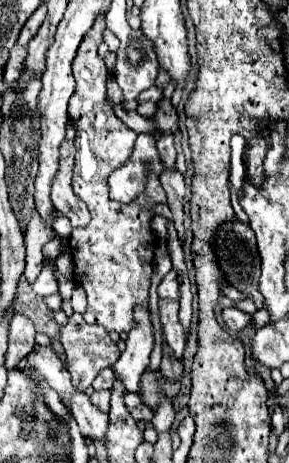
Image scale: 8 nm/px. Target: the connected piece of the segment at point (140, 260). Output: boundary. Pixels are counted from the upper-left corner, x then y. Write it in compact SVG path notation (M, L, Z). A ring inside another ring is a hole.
M99 16L99 20L95 20L91 30L83 38L73 60L73 76L77 82L77 88L69 100L69 120L77 126L73 190L87 204L91 212L91 222L85 228L73 228L69 246L73 262L77 262L75 278L87 292L87 310L83 312L85 322L99 324L107 332L121 334L135 328L135 308L147 308L149 304L155 252L155 236L151 232L151 206L157 202L165 202L165 190L159 180L151 180L151 184L147 184L147 192L127 208L115 204L107 194L107 176L109 172L125 164L127 156L131 156L137 134L115 116L113 106L105 96L105 78L109 70L97 54L97 48L103 42L103 30L105 16Z

